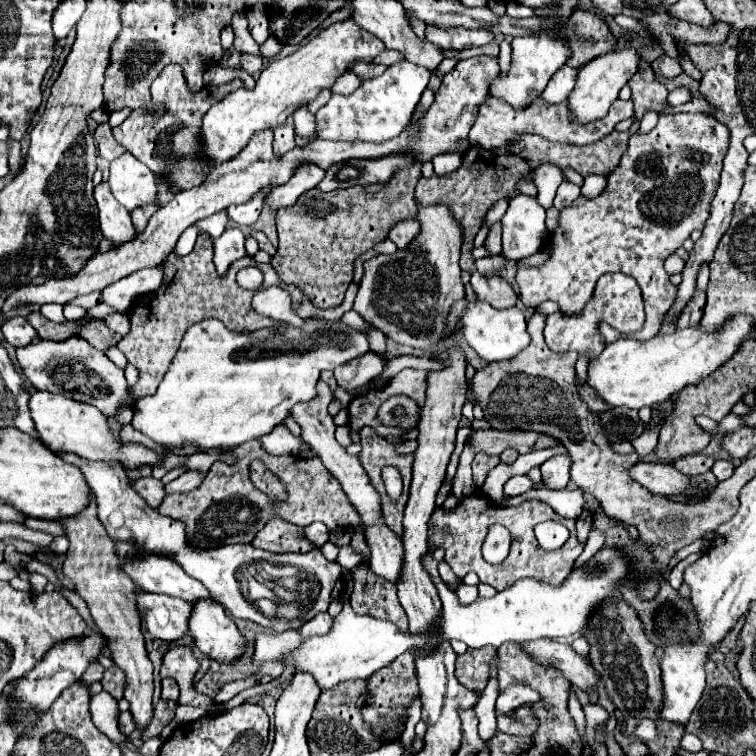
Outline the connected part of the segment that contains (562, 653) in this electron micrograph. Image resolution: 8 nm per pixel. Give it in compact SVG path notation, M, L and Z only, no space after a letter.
M528 640L528 642L520 642L526 652L530 652L530 658L540 664L540 666L550 666L550 668L558 668L572 684L576 684L578 688L592 692L592 704L598 702L598 694L596 694L596 674L594 668L580 658L572 646L560 644L556 640Z

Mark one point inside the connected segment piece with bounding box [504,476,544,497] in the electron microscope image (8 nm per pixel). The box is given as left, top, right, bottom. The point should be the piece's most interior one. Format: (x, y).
(516, 485)

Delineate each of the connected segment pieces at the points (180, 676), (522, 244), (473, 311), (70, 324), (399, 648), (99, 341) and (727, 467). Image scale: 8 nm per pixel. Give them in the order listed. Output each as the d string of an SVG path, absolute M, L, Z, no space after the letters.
M174 646L166 652L164 660L162 660L162 668L160 668L160 676L172 676L178 686L180 686L180 704L190 704L190 706L198 706L204 708L206 712L214 712L220 708L220 704L216 704L210 696L198 694L194 690L194 672L198 670L198 662L192 656L192 650L188 646Z
M516 196L502 218L502 254L510 260L522 260L536 254L544 246L544 236L548 236L544 226L546 210L536 198Z
M458 302L452 308L454 312L450 312L450 322L454 324L456 320L462 320L462 330L460 334L466 336L466 342L478 352L478 356L482 360L488 362L496 362L496 360L512 360L514 356L518 356L518 352L522 352L524 348L528 348L530 344L530 334L526 330L526 320L524 314L520 312L520 308L506 308L506 310L496 310L486 302Z
M38 310L28 314L26 320L34 326L36 334L44 340L64 340L70 336L70 332L78 334L78 322L80 322L80 320L66 320L66 324L54 324L48 318L44 318Z
M346 599L342 611L334 618L332 630L324 636L302 638L300 630L294 630L294 628L286 630L282 634L276 634L270 630L258 634L256 642L254 642L252 664L260 668L262 664L266 664L270 660L282 658L284 668L292 666L294 672L310 672L322 690L330 690L346 680L358 680L358 678L366 680L372 672L384 668L386 664L390 664L390 660L394 660L396 656L400 656L406 650L430 652L436 644L438 644L436 636L420 638L410 632L402 634L388 620L354 614L349 599Z
M86 316L86 324L80 330L82 338L86 338L94 348L98 348L100 352L108 352L110 346L116 346L116 338L114 334L98 320L92 320Z
M718 460L718 462L714 462L712 472L714 472L714 476L722 482L722 480L726 480L726 478L732 476L732 472L734 472L734 464L732 464L730 460Z

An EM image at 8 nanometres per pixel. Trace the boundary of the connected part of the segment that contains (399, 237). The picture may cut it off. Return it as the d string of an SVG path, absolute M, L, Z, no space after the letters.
M408 220L408 222L398 222L390 230L388 238L402 250L402 248L410 246L410 242L414 240L414 236L418 236L418 232L420 232L420 224L416 220Z

